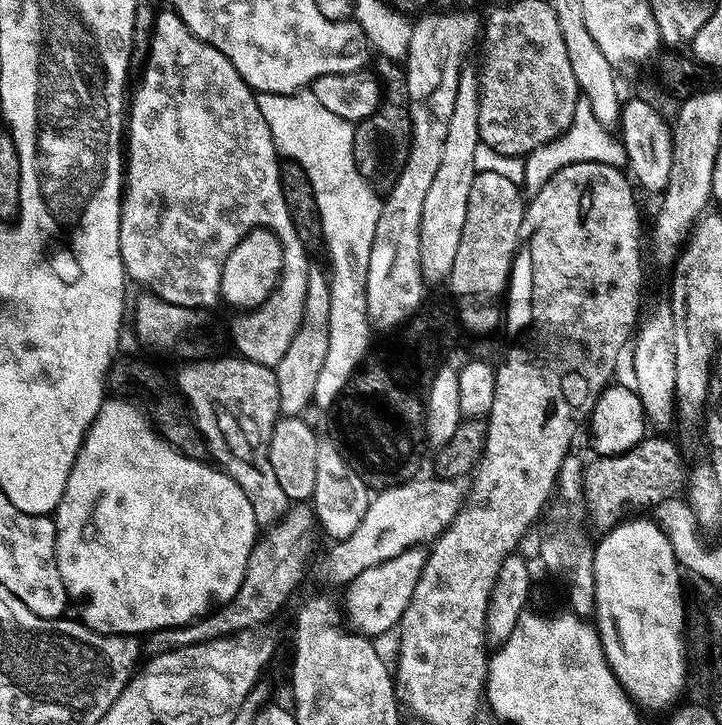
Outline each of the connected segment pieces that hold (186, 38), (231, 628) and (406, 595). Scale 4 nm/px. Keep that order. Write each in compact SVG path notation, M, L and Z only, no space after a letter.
M171 10L157 11L156 21L152 23L152 31L146 41L148 47L148 57L144 60L144 69L140 72L140 81L135 84L130 92L130 107L126 112L126 171L124 174L124 191L120 201L120 253L122 254L122 262L124 263L124 270L129 281L137 280L141 284L141 289L147 290L149 293L160 296L166 302L176 304L179 308L185 310L200 310L203 304L212 304L212 300L216 300L216 292L220 292L220 264L224 264L224 260L229 260L232 256L232 244L240 244L241 248L247 249L251 245L251 239L258 236L266 236L269 244L278 247L279 250L286 252L292 248L292 252L303 252L306 246L300 242L300 235L296 232L296 227L292 225L290 214L286 210L286 198L284 191L280 185L280 166L281 161L278 159L276 151L276 143L272 140L270 134L270 126L266 126L266 118L262 118L262 110L258 110L258 102L256 101L257 93L253 92L248 84L240 75L238 70L234 70L234 66L230 62L230 58L226 58L226 54L222 54L222 50L218 50L214 46L210 46L206 42L202 42L193 34L188 27L182 22L180 15Z
M304 502L293 503L278 523L267 529L252 547L250 559L243 575L238 593L229 597L224 606L219 606L208 615L199 617L182 627L166 627L149 633L144 640L147 655L166 653L172 649L192 644L203 644L220 636L236 635L261 627L288 600L290 594L301 582L306 568L308 554L314 542L316 521L313 509Z
M417 546L399 552L378 566L370 566L370 570L362 570L362 574L343 589L344 604L348 607L347 623L361 636L369 638L377 638L391 628L393 631L399 625L406 606L410 606L410 598L414 598L414 586L418 586L418 578L427 560L428 552Z

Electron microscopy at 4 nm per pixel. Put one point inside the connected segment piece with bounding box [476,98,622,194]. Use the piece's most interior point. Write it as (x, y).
(586, 140)

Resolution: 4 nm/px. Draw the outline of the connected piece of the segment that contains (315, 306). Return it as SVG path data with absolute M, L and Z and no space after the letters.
M316 266L309 267L302 297L304 309L298 324L295 325L290 339L287 341L281 360L274 367L278 378L278 394L280 410L284 416L300 416L316 395L318 374L322 370L322 362L326 360L326 346L330 346L330 286L329 277Z

